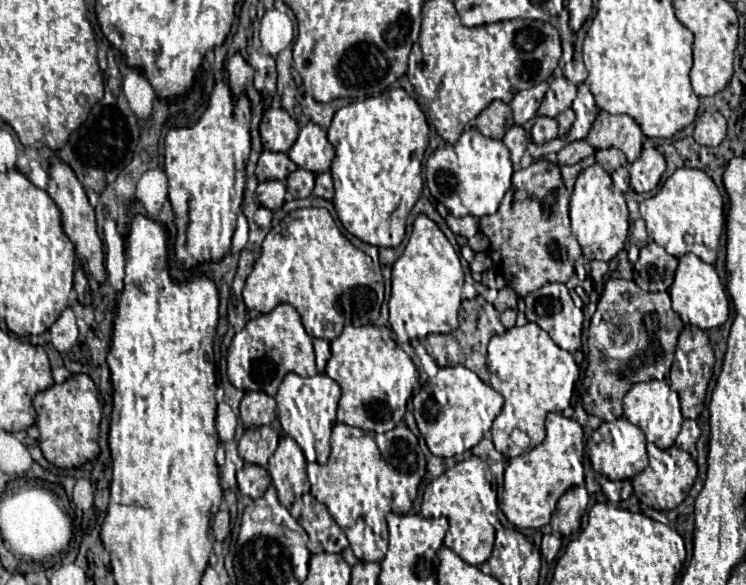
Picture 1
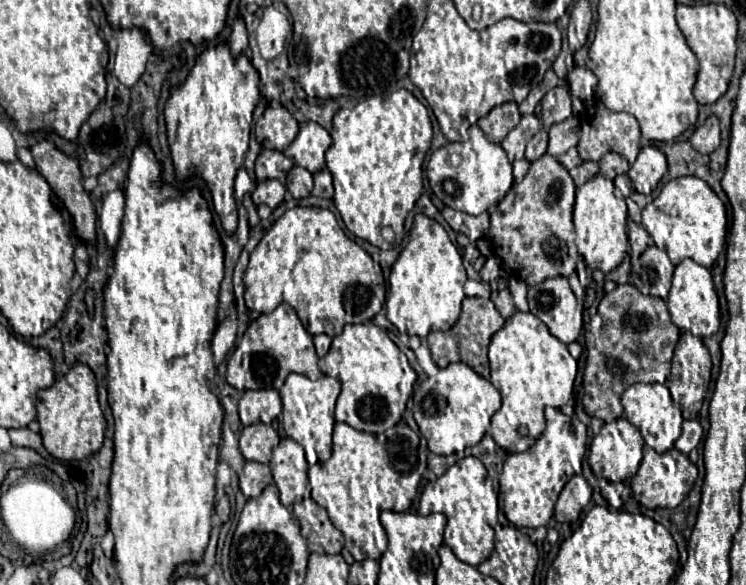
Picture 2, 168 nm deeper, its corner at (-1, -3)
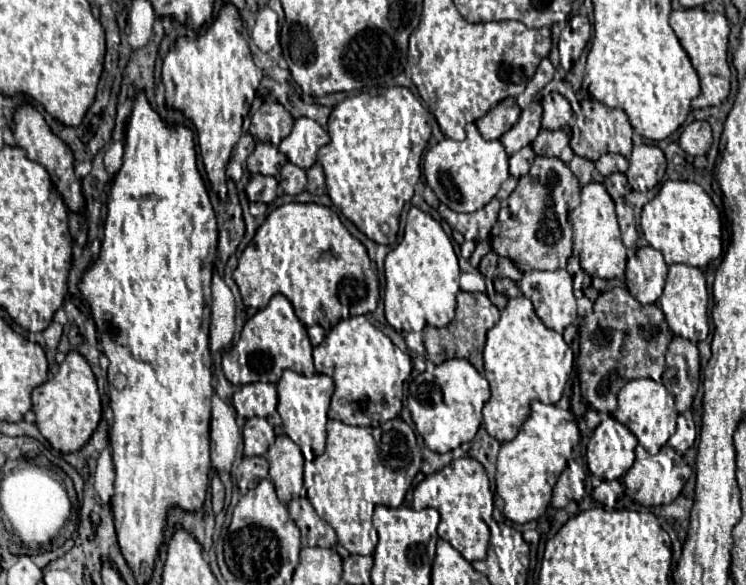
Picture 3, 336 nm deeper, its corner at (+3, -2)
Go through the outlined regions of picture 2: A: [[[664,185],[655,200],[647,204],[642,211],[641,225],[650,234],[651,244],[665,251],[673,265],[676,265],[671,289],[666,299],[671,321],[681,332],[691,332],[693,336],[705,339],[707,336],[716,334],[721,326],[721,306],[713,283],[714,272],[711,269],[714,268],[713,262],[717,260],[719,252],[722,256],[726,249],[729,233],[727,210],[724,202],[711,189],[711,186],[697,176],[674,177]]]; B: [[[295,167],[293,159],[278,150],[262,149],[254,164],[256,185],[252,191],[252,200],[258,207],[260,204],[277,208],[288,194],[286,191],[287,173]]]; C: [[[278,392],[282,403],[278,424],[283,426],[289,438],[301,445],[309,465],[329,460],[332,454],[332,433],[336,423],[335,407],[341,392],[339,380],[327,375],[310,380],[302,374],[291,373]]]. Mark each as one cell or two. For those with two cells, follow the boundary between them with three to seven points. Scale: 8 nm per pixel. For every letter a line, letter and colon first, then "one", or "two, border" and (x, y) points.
A: two, border (675, 264), (689, 257), (710, 269)
B: two, border (256, 183), (270, 178), (279, 179), (283, 183)
C: one

